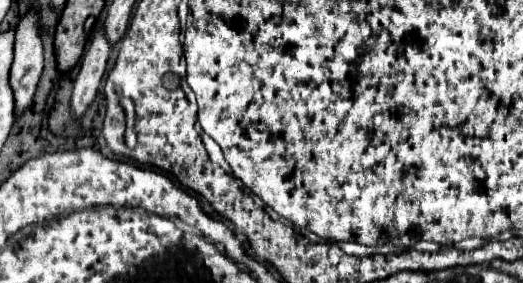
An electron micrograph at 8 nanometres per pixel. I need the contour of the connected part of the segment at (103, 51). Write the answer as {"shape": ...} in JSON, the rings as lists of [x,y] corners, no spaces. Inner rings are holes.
{"shape":[[[98,29],[90,43],[90,49],[82,57],[80,71],[74,79],[72,111],[76,117],[82,117],[84,111],[88,109],[88,105],[94,101],[98,87],[100,87],[100,79],[106,71],[110,53],[112,53],[112,45],[110,45],[104,29]]]}

